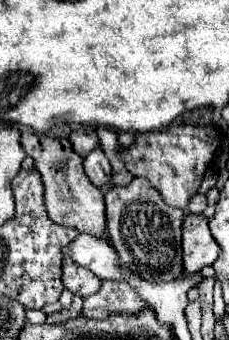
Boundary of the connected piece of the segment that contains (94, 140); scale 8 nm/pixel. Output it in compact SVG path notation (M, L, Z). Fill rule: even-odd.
M87 127L85 129L79 129L79 131L73 131L69 135L69 139L71 139L71 145L73 145L75 153L81 155L81 157L87 157L87 153L91 149L99 147L99 137L95 135L93 129L87 129Z

